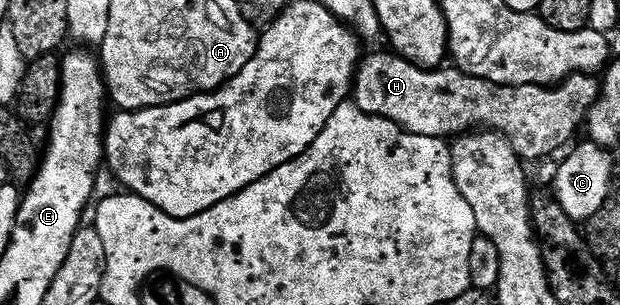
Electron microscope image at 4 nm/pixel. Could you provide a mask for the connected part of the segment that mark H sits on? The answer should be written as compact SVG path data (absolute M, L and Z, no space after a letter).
M385 53L370 54L367 58L365 55L359 61L352 85L353 105L359 106L365 114L374 118L392 120L400 129L416 136L448 140L475 128L485 128L504 136L504 140L512 144L519 158L527 163L534 162L537 158L546 158L549 154L556 153L561 146L569 147L575 141L574 133L583 129L586 117L590 115L600 93L599 79L592 74L570 74L557 86L501 86L457 68L421 70L399 54Z

